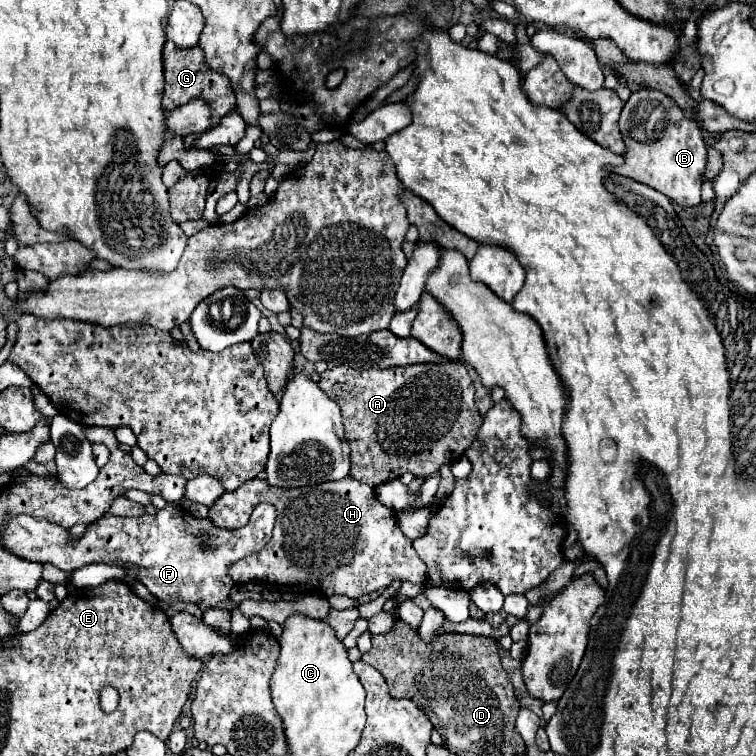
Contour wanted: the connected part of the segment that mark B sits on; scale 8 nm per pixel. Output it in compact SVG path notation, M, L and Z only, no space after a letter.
M647 87L633 91L621 111L619 129L627 147L623 155L625 163L611 171L661 191L681 207L695 207L701 203L701 177L707 163L703 129L697 121L685 117L671 97Z

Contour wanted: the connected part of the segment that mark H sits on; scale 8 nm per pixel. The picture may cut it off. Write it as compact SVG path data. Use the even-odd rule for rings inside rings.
M351 477L341 481L329 481L305 489L273 489L265 485L261 479L251 479L239 489L221 495L213 507L209 517L227 529L239 529L249 523L251 511L259 503L269 503L277 509L277 525L273 529L273 537L269 543L255 555L249 555L241 561L233 563L229 575L235 583L249 583L249 581L263 581L269 585L301 585L309 591L319 591L325 597L331 595L347 595L347 597L361 597L371 591L387 589L393 581L411 581L411 583L425 583L425 563L415 553L411 541L401 533L397 527L395 513L377 501L373 487L363 485Z

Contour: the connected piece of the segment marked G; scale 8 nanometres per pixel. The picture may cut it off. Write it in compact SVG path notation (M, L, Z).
M165 41L163 45L163 69L165 69L165 93L163 93L163 111L173 111L177 105L185 105L193 99L205 99L211 107L209 121L211 125L219 125L225 113L231 113L237 107L235 91L227 75L217 73L213 69L205 67L205 59L199 47L193 49L175 49L171 41Z

